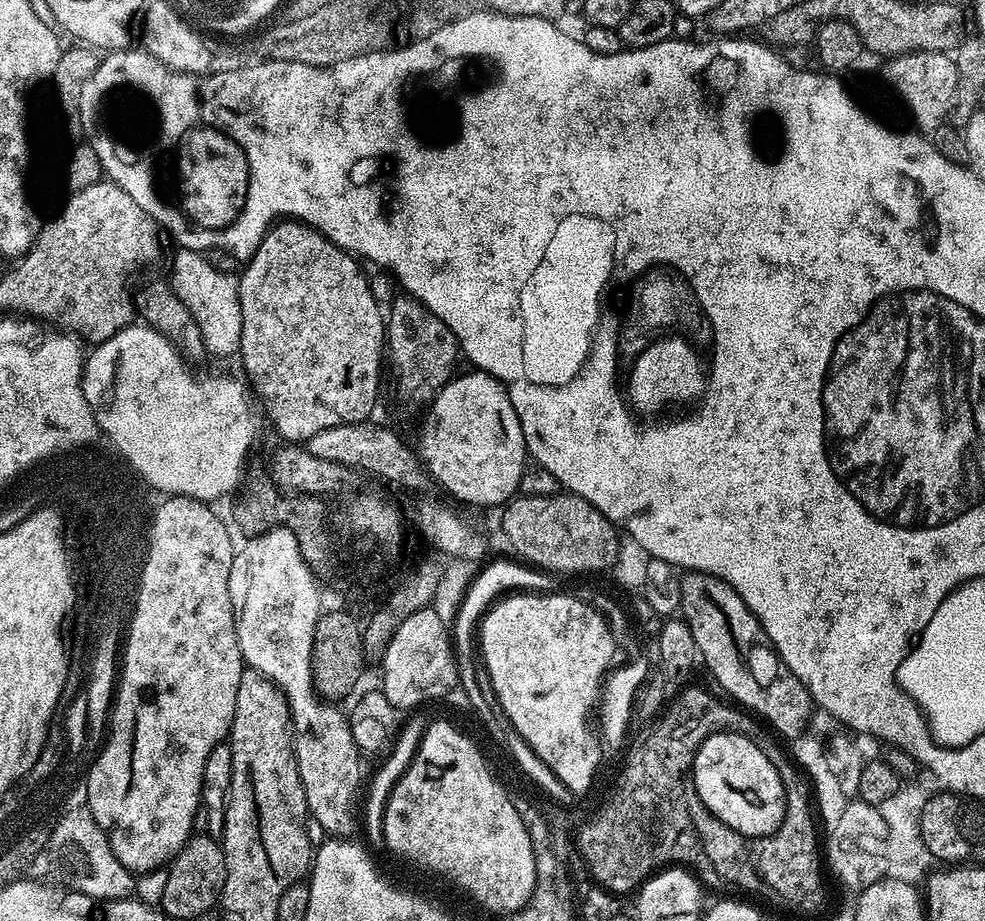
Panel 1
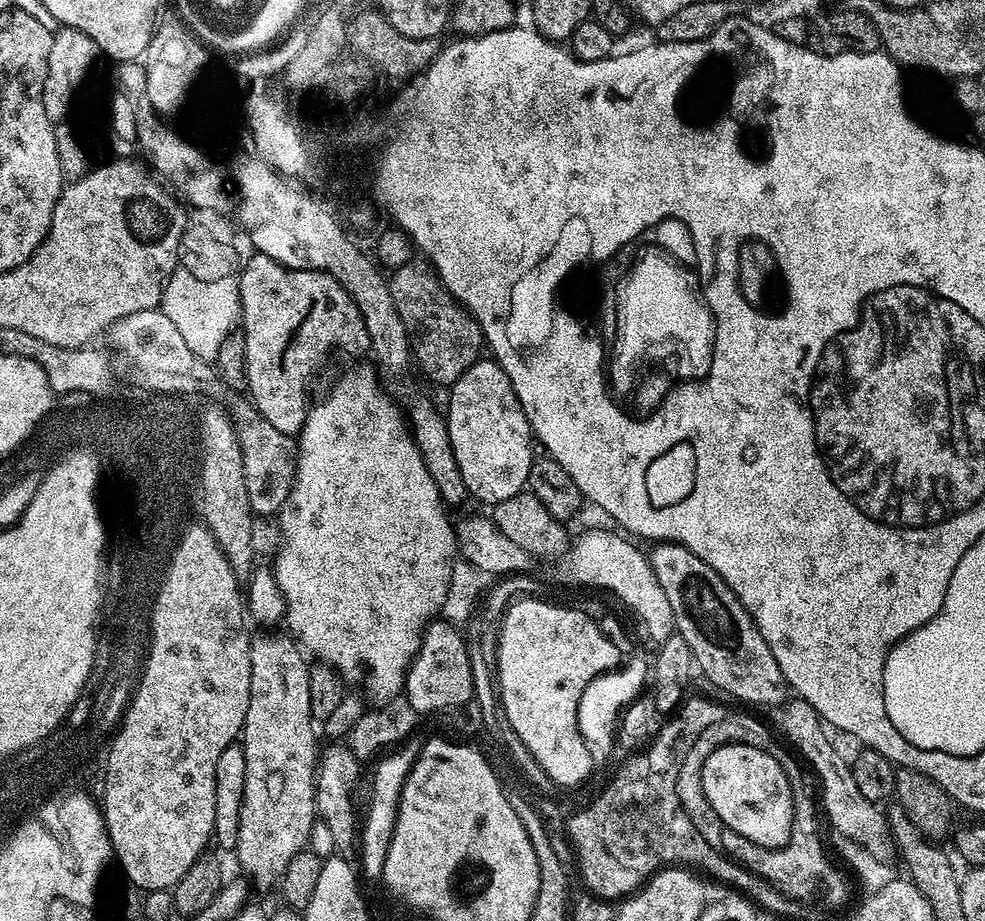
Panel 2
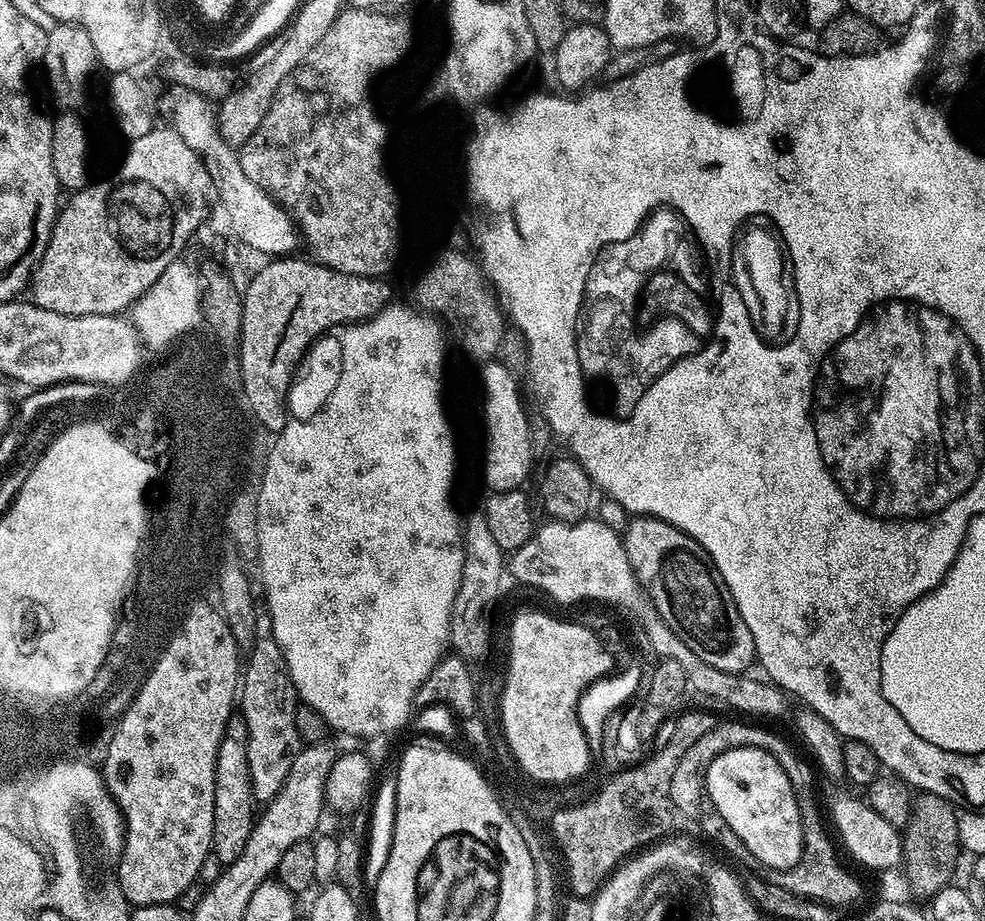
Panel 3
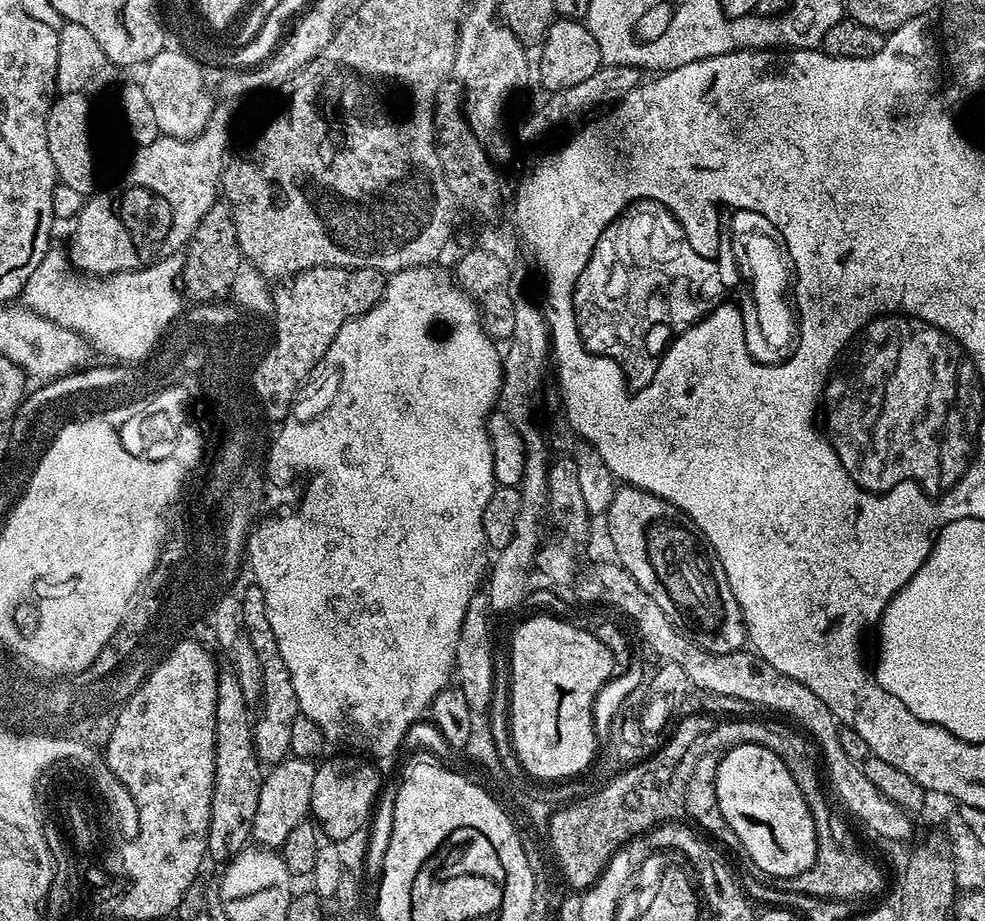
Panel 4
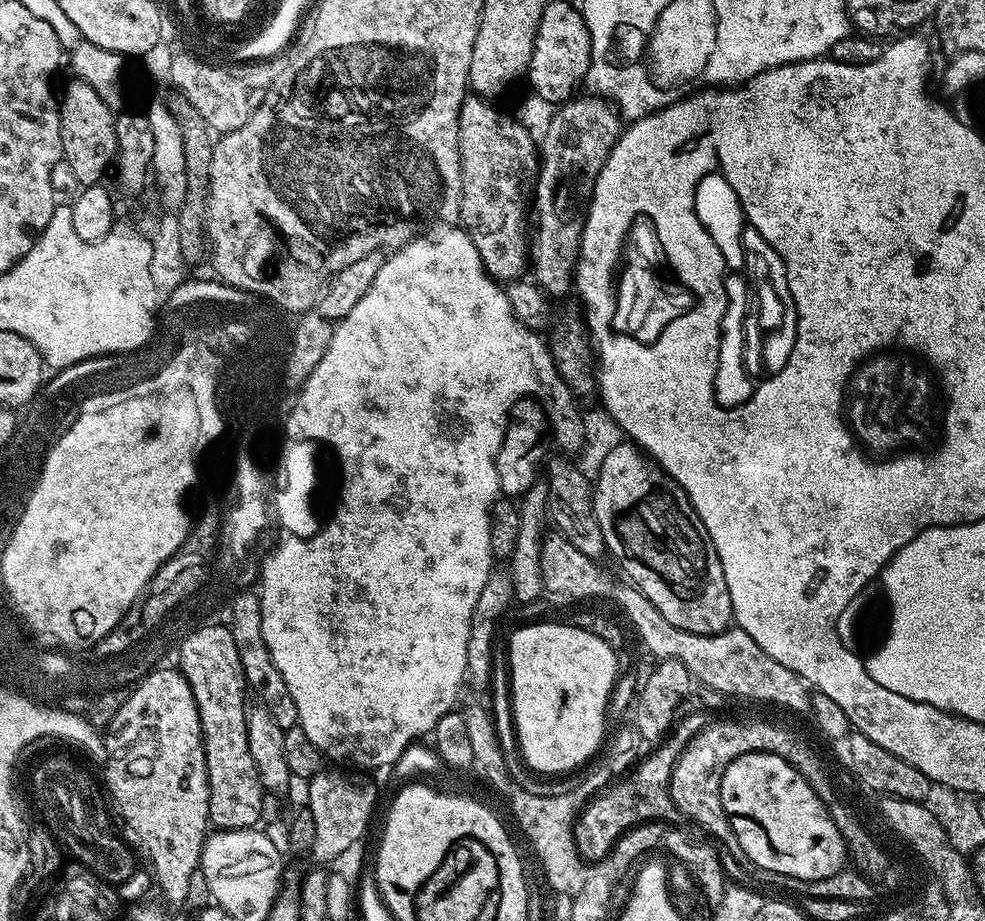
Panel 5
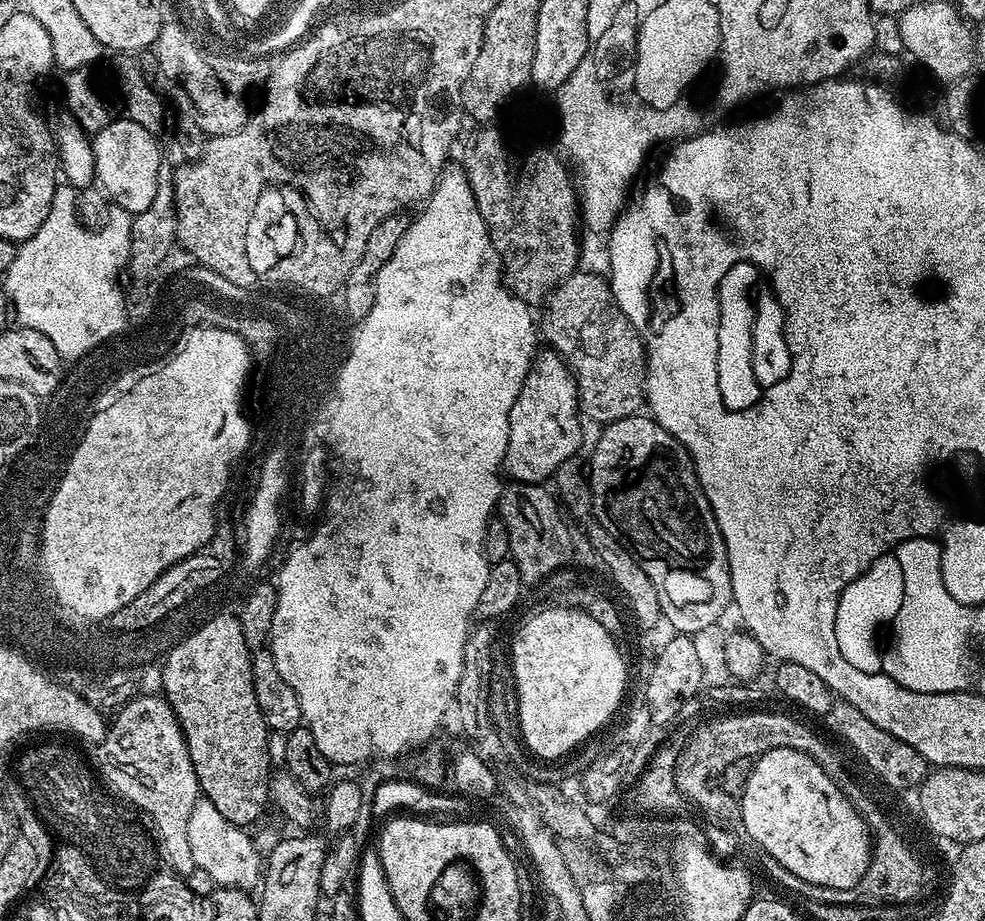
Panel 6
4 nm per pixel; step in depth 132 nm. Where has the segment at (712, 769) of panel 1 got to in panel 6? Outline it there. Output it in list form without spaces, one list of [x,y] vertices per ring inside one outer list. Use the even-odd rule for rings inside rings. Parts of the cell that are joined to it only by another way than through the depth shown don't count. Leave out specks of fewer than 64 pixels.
[[[779,748],[763,752],[761,756],[755,757],[752,773],[748,776],[748,781],[744,784],[744,793],[739,793],[738,799],[741,808],[742,822],[745,823],[746,830],[749,831],[750,838],[754,840],[768,855],[772,855],[775,860],[790,874],[794,874],[798,879],[805,880],[806,883],[814,884],[822,888],[853,888],[860,883],[862,874],[866,874],[868,863],[872,857],[872,833],[864,817],[856,811],[855,806],[848,801],[847,796],[839,788],[830,774],[812,756],[807,756],[805,752],[790,750],[789,748]]]

